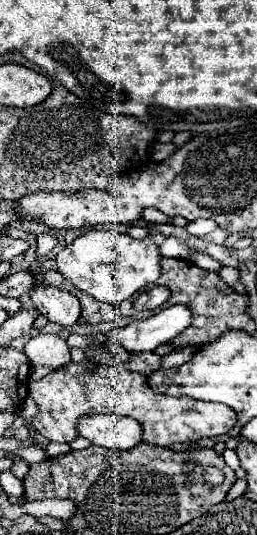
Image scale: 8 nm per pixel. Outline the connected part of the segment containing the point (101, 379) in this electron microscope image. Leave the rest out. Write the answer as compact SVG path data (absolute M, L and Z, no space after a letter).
M67 364L51 374L43 376L41 380L29 382L29 398L39 408L37 418L33 418L33 428L41 432L51 442L71 442L75 440L77 428L75 422L83 414L117 414L129 416L141 422L143 428L143 442L155 446L171 446L175 442L197 442L199 438L213 438L227 434L237 418L229 406L215 404L215 402L201 402L191 398L173 398L157 394L149 388L147 378L143 374L131 372L117 366L97 366L93 364L93 372L87 374L81 370L81 364Z

